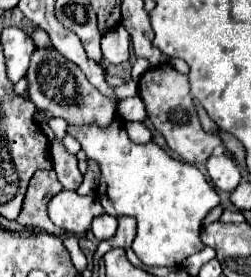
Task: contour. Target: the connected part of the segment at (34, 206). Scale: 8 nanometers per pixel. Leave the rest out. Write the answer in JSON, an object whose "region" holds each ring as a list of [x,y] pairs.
{"region":[[[53,169],[35,173],[35,177],[31,177],[31,185],[27,187],[27,195],[17,223],[21,223],[23,227],[37,227],[65,239],[65,231],[55,226],[47,217],[47,203],[59,191],[63,191],[63,185],[59,183],[57,173]]]}

